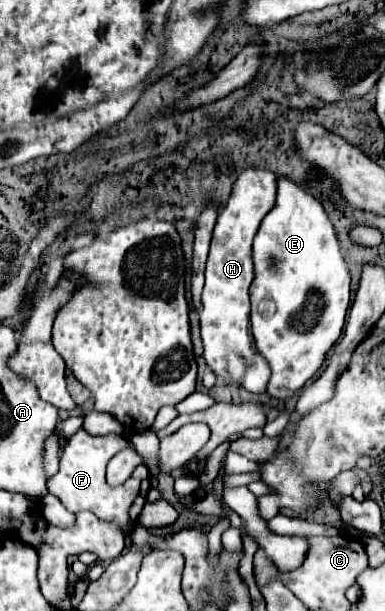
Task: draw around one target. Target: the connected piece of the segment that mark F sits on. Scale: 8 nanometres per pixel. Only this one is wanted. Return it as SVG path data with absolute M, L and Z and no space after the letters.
M79 429L75 435L71 435L65 441L63 455L61 455L61 467L53 477L47 479L47 491L51 495L55 495L65 505L65 509L69 509L71 513L79 513L79 511L87 509L87 511L95 513L99 519L119 523L123 527L123 531L127 533L137 523L139 513L141 513L143 505L147 503L149 481L151 481L149 469L145 465L139 465L127 483L123 483L119 487L107 485L105 467L107 467L109 459L127 447L133 447L129 437L123 437L117 433L99 437L99 435L89 435L85 429Z

